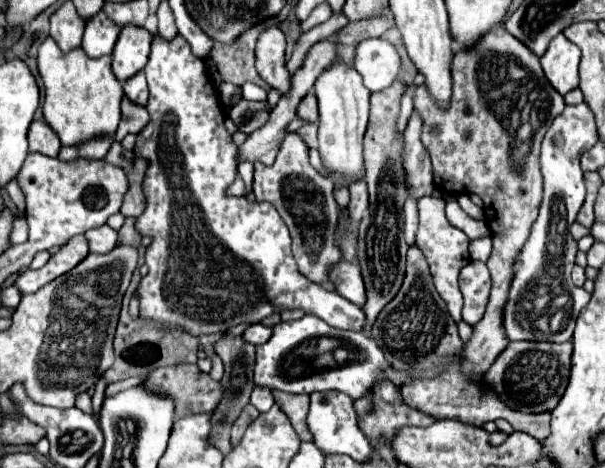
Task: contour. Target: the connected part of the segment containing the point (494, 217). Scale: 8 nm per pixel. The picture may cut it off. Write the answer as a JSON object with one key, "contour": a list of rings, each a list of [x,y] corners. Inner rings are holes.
{"contour":[[[494,27],[488,31],[478,43],[472,47],[460,49],[454,53],[452,65],[452,97],[446,107],[440,107],[430,95],[426,85],[420,85],[414,93],[414,109],[424,119],[422,143],[430,153],[434,167],[434,183],[442,193],[476,193],[484,201],[486,223],[492,233],[494,249],[488,259],[488,269],[492,275],[492,291],[484,317],[478,325],[474,325],[472,339],[464,345],[464,369],[468,375],[486,373],[486,369],[494,363],[494,359],[506,349],[510,343],[504,331],[504,305],[510,293],[510,285],[514,279],[516,259],[530,237],[530,229],[538,217],[538,207],[542,203],[542,175],[538,165],[540,141],[550,127],[552,119],[560,115],[564,109],[564,97],[554,91],[554,87],[544,77],[538,57],[514,35],[510,35],[504,27]]]}

